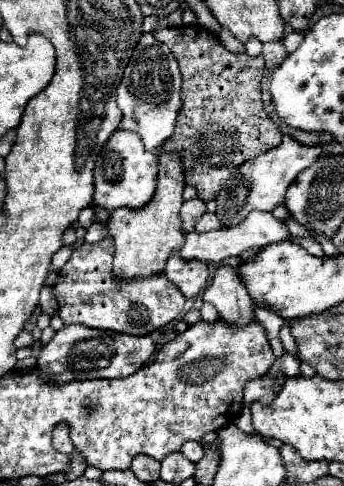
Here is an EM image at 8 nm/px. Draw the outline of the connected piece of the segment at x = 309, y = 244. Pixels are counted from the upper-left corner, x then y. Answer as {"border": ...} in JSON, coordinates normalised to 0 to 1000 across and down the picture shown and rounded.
{"border":[[[843,486],[843,494],[849,494],[849,498],[878,502],[878,506],[884,506],[901,523],[913,523],[913,527],[942,527],[942,519],[936,519],[930,502],[924,502],[924,498],[913,498],[913,494],[901,494],[901,490],[855,490],[855,486]]]}

